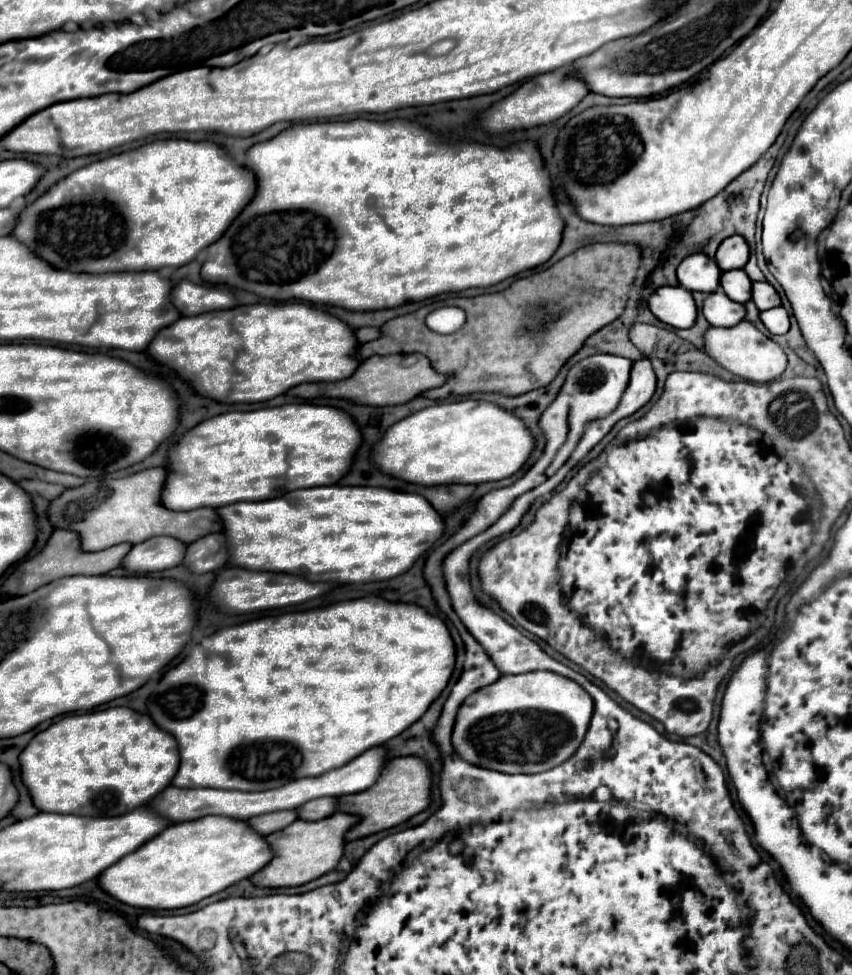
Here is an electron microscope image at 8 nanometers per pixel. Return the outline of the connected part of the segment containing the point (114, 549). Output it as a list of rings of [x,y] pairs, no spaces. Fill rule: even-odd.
[[[54,530],[48,544],[44,546],[44,550],[38,556],[34,556],[32,560],[22,562],[14,570],[14,574],[6,580],[4,594],[8,594],[8,596],[30,594],[30,590],[38,590],[38,588],[54,582],[56,578],[64,578],[66,574],[106,574],[106,572],[112,572],[112,570],[122,566],[122,560],[130,552],[130,548],[132,548],[132,544],[116,544],[116,546],[110,546],[106,550],[86,552],[86,550],[82,550],[82,540],[76,532]]]

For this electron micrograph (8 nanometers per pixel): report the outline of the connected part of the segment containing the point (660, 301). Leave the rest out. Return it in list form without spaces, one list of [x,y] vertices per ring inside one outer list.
[[[662,286],[650,300],[652,314],[672,328],[690,328],[696,322],[696,304],[692,294],[682,286]]]

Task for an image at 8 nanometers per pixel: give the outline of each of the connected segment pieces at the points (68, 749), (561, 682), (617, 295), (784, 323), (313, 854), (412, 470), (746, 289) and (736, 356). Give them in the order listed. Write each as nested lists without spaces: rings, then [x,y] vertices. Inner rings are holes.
[[[118,706],[90,714],[74,714],[54,722],[32,738],[20,754],[20,764],[22,780],[38,810],[82,816],[118,816],[152,802],[172,784],[180,766],[180,752],[174,736],[158,728],[148,714]]]
[[[554,672],[502,676],[498,682],[470,694],[458,710],[452,742],[466,762],[506,774],[538,774],[566,762],[582,744],[594,702],[570,678]]]
[[[602,242],[578,248],[570,256],[556,262],[552,268],[520,278],[512,282],[502,292],[482,294],[474,298],[448,298],[444,306],[458,306],[466,312],[466,324],[456,330],[454,334],[436,334],[426,326],[426,316],[440,306],[440,302],[426,304],[416,312],[406,316],[392,318],[382,326],[382,336],[374,342],[362,344],[360,354],[362,358],[374,354],[410,354],[420,352],[428,356],[432,366],[442,374],[454,374],[442,388],[434,388],[424,392],[426,398],[448,398],[448,396],[462,396],[472,392],[502,392],[502,394],[524,394],[534,388],[548,386],[560,372],[560,368],[584,346],[588,336],[604,328],[606,324],[614,322],[626,308],[630,300],[630,288],[636,280],[636,272],[642,262],[642,250],[636,244],[622,244],[622,242]]]
[[[778,306],[778,308],[770,308],[770,310],[764,310],[760,314],[764,326],[772,332],[772,334],[786,334],[788,328],[790,328],[790,322],[788,322],[788,312]]]
[[[336,812],[330,818],[316,820],[316,822],[298,818],[298,822],[292,822],[284,830],[266,836],[266,840],[272,844],[274,858],[250,880],[264,888],[282,888],[282,886],[302,886],[314,878],[324,876],[326,872],[338,866],[340,858],[344,856],[344,844],[346,844],[344,836],[350,830],[350,826],[358,824],[358,820],[360,818],[344,812]]]
[[[462,400],[424,408],[390,426],[374,446],[372,462],[384,474],[412,484],[482,484],[516,474],[534,446],[534,434],[510,410],[484,400]]]
[[[730,270],[730,272],[722,272],[720,276],[720,286],[722,290],[740,304],[746,304],[752,298],[752,282],[748,278],[748,274],[744,270]]]
[[[742,320],[738,326],[732,328],[710,328],[706,332],[706,352],[726,370],[730,370],[736,376],[766,376],[766,382],[776,380],[778,376],[782,376],[782,372],[788,366],[788,358],[784,354],[784,350],[770,340],[768,336],[764,336],[754,324],[750,324],[748,320]]]

